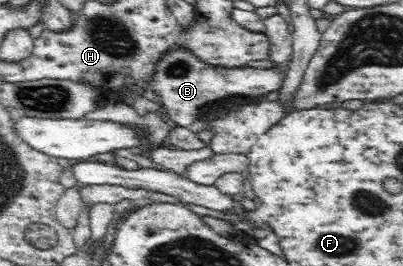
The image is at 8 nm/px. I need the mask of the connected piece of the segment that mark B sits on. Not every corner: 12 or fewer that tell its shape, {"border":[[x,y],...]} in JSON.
{"border":[[183,47],[156,63],[148,88],[191,128],[203,106],[273,96],[289,65],[211,66]]}

